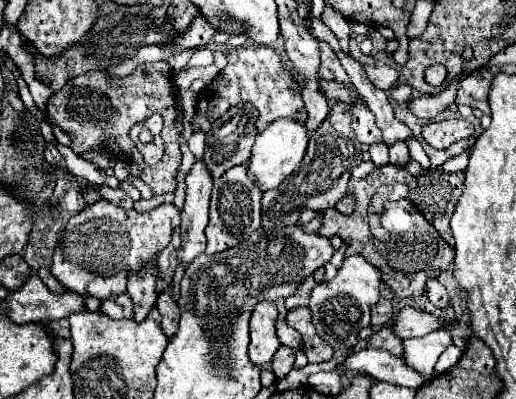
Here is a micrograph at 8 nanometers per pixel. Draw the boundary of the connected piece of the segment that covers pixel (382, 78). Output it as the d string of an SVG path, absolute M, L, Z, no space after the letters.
M378 64L378 66L364 66L364 70L366 70L370 82L372 82L376 88L382 88L382 90L386 90L386 92L392 90L392 88L398 84L398 78L400 78L400 74L398 74L394 68L382 66L382 64Z

